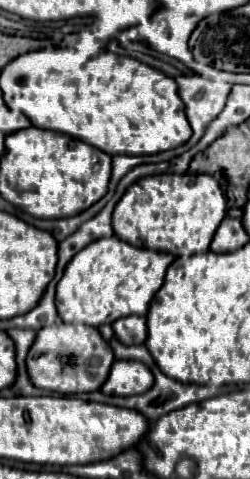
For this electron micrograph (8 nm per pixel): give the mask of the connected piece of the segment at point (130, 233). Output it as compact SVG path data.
M161 173L161 175L151 175L135 181L121 201L115 205L113 211L113 229L115 235L121 237L123 241L135 245L135 247L149 247L157 251L169 251L175 255L181 255L185 249L189 253L203 253L209 249L209 243L219 227L219 223L227 215L227 199L217 183L207 173L183 173L183 175L173 175L173 173Z

